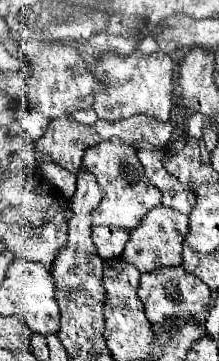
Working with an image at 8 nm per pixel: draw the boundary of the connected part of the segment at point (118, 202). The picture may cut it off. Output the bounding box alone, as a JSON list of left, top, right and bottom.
[82,142,160,230]

